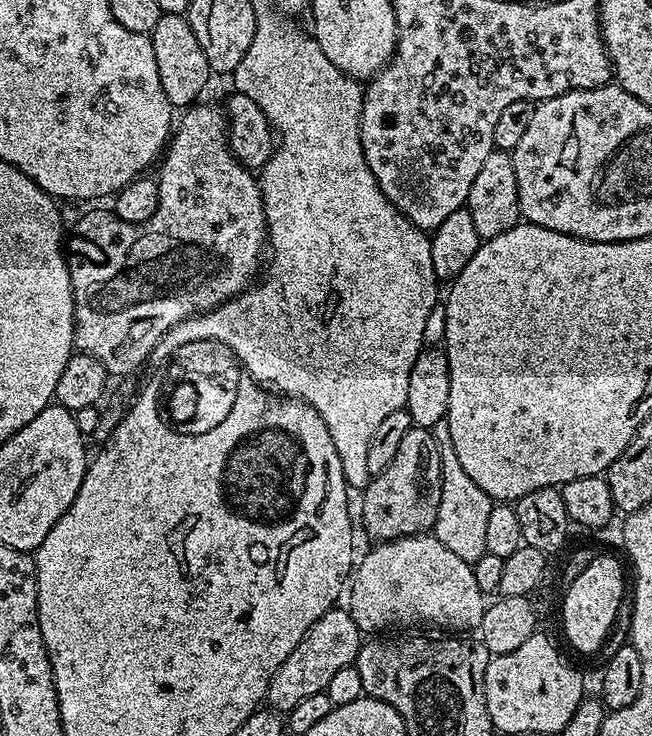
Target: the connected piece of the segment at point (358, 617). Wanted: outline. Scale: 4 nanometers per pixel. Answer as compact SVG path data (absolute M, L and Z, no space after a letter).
M435 535L402 536L372 547L376 548L361 560L359 557L346 592L346 607L361 633L380 634L383 628L396 628L399 624L445 628L448 634L468 634L471 628L479 629L486 595L478 588L473 565L446 550Z

